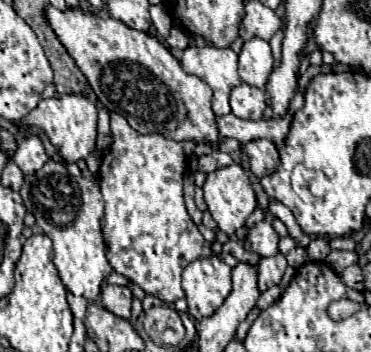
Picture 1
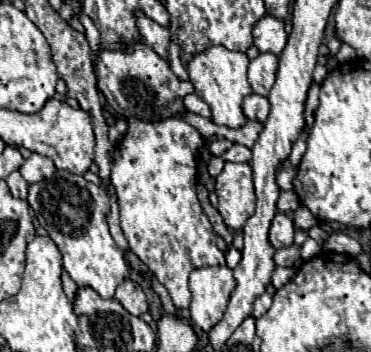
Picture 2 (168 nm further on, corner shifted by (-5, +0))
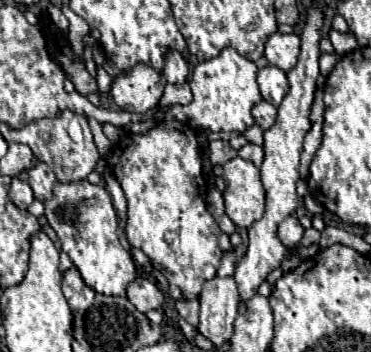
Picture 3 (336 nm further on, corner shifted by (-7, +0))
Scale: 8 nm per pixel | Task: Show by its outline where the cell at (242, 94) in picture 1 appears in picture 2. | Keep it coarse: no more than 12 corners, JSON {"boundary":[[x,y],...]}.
{"boundary":[[259,94],[243,100],[243,112],[249,120],[265,122],[269,100]]}

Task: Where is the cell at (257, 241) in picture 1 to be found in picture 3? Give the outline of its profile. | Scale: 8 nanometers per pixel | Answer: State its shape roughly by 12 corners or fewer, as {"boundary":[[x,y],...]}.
{"boundary":[[295,216],[279,224],[279,240],[285,246],[299,244],[303,226]]}

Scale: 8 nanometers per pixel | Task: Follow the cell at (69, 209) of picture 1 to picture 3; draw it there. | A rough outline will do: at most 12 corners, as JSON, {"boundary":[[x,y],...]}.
{"boundary":[[57,182],[43,202],[83,282],[125,296],[137,276],[105,186]]}

